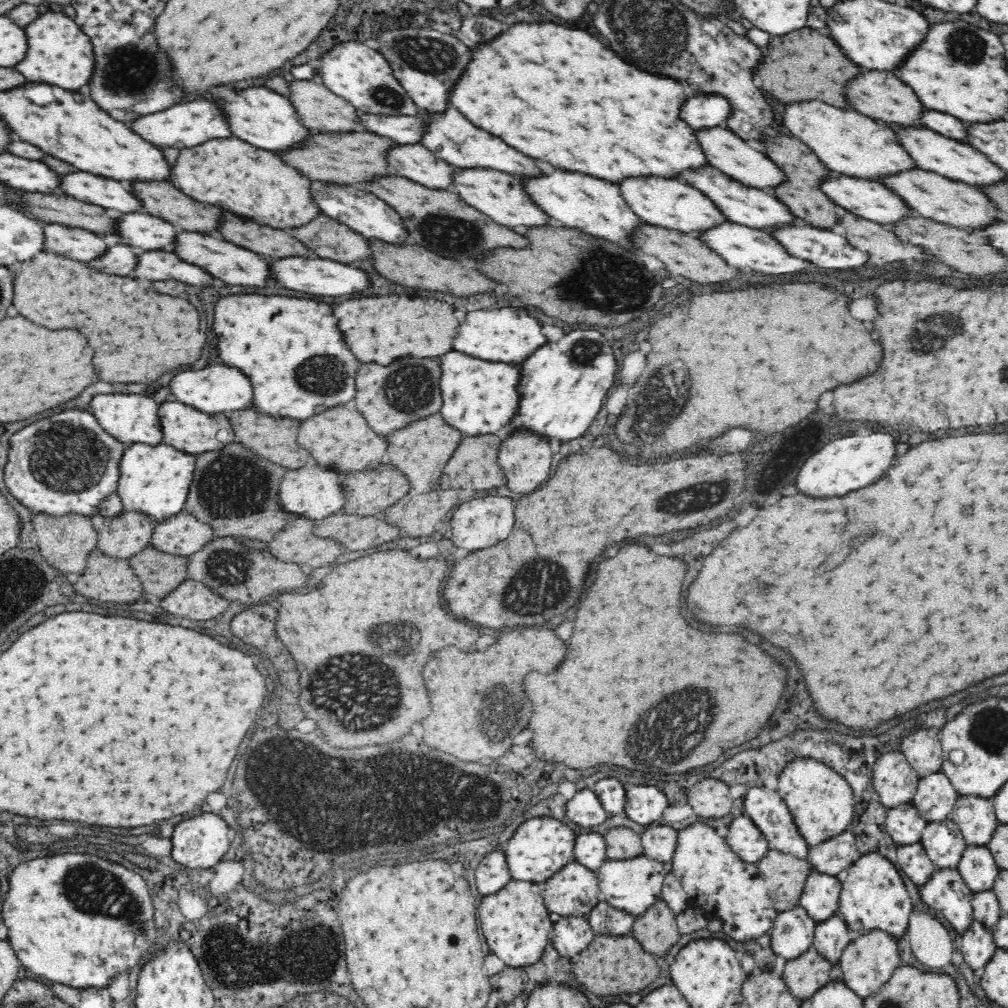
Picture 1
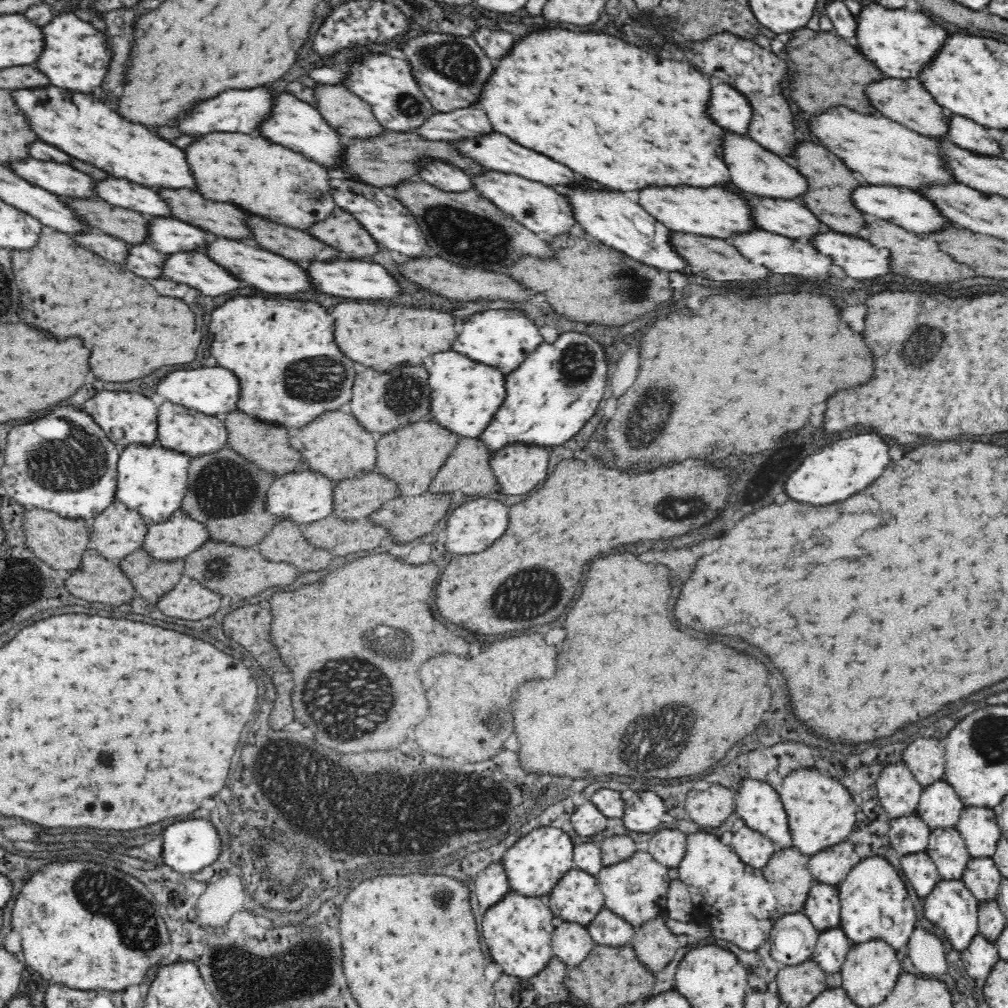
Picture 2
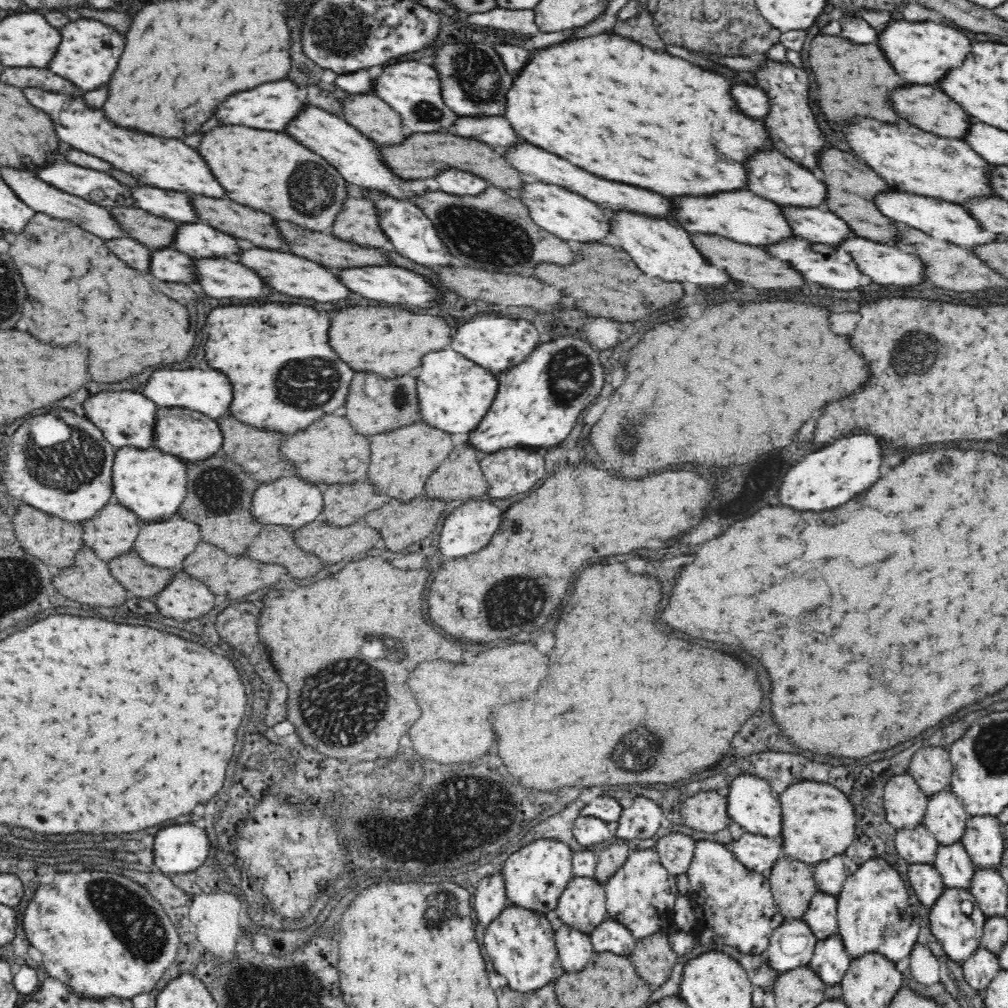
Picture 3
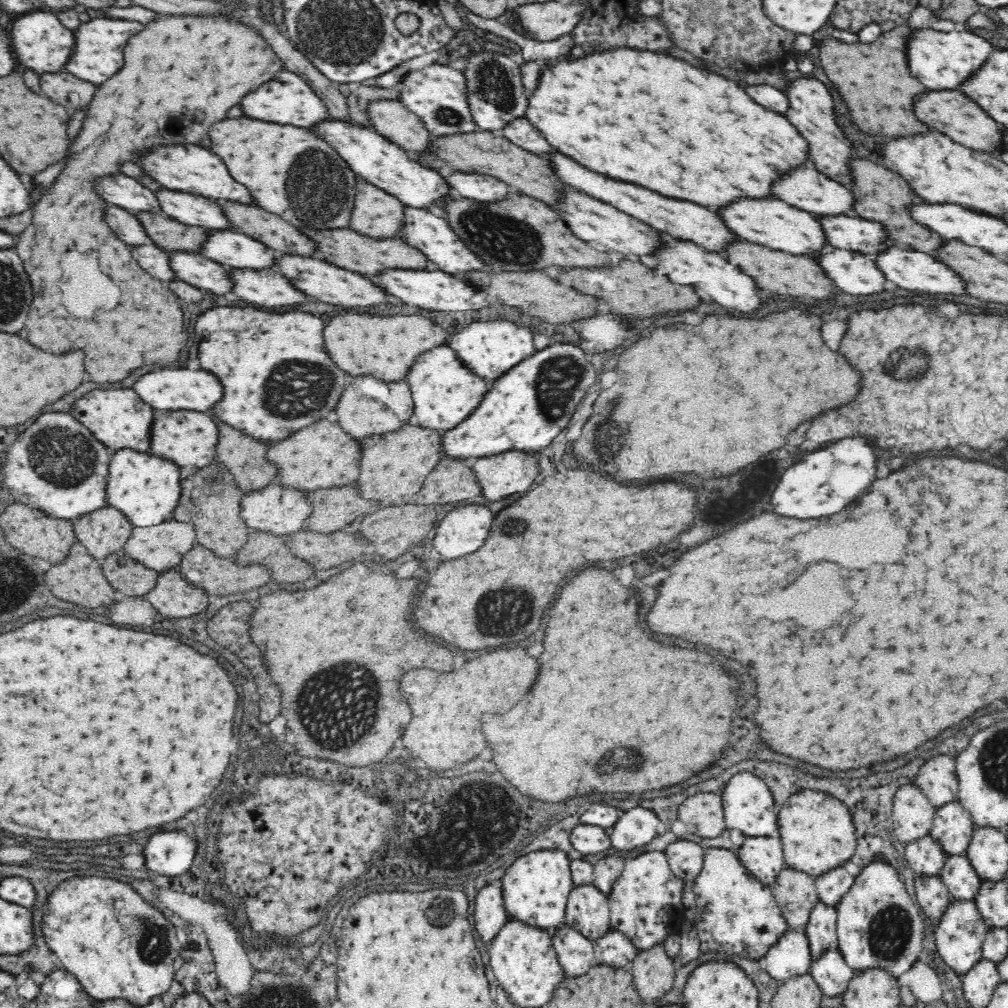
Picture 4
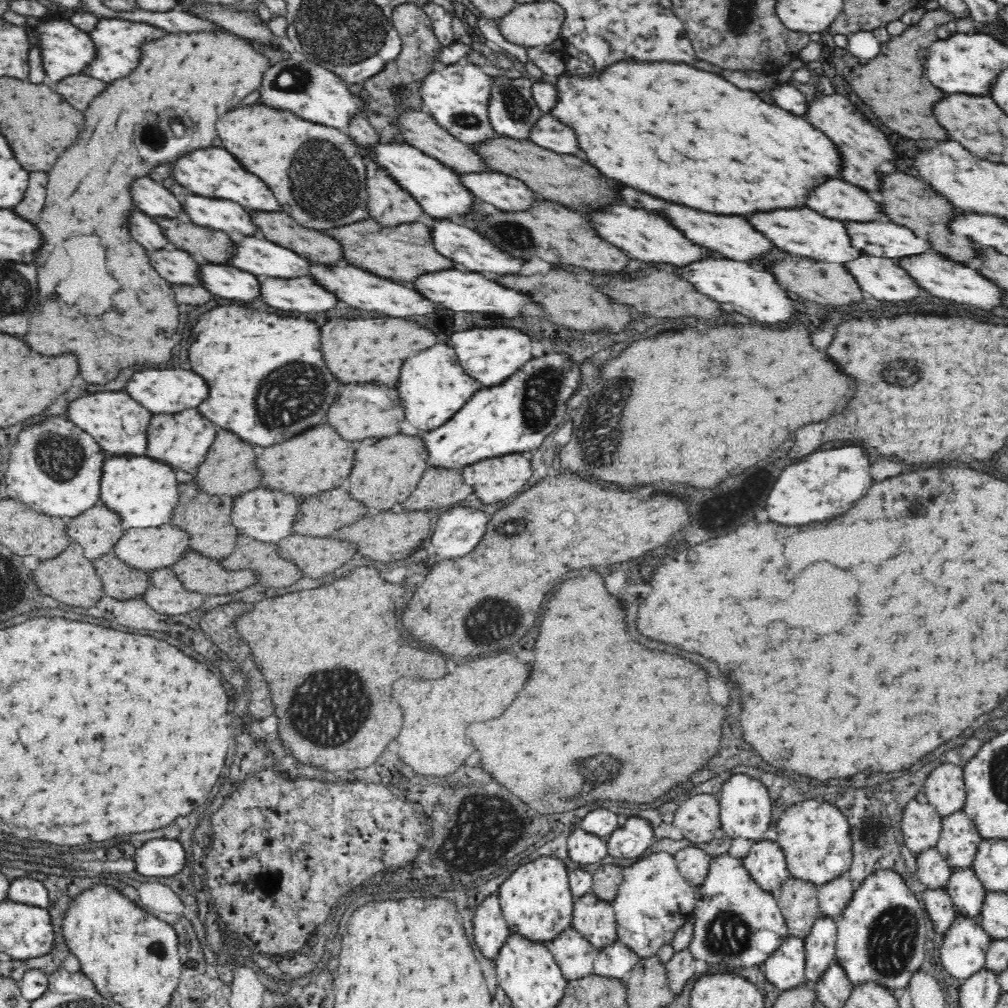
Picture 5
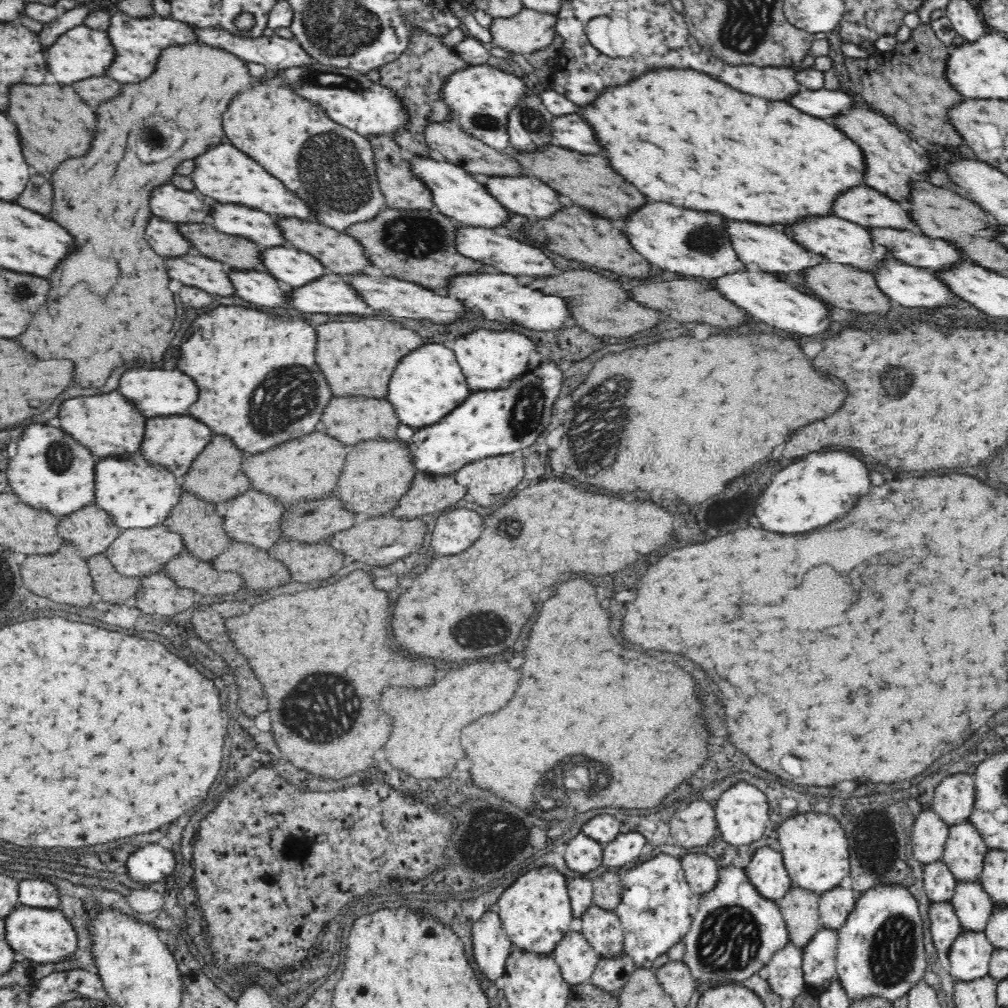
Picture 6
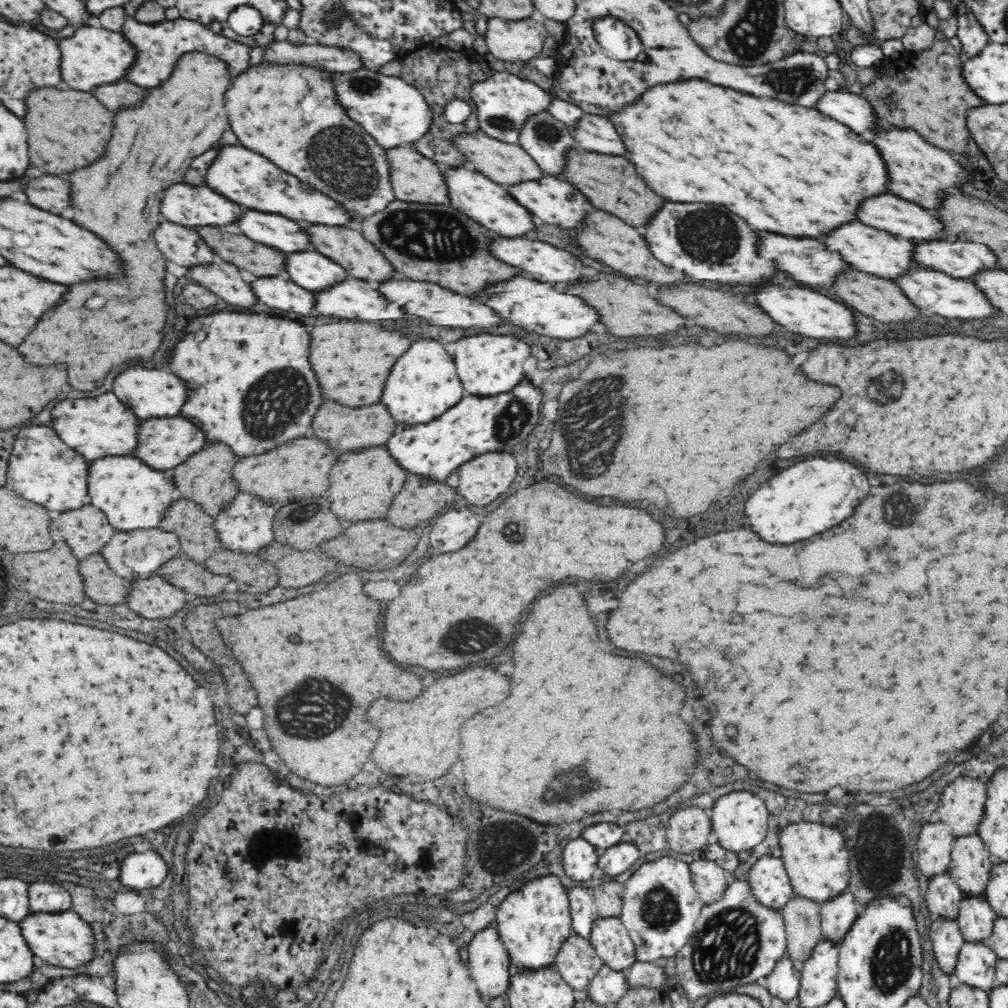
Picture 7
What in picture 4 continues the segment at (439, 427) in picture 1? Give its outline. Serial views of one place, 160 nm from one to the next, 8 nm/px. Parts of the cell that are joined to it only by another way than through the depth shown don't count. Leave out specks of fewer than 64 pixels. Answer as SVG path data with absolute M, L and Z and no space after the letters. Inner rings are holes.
M406 426L386 436L362 438L360 476L356 482L360 496L366 500L376 500L382 508L408 504L410 498L422 488L424 478L438 464L438 440L438 432L416 426Z

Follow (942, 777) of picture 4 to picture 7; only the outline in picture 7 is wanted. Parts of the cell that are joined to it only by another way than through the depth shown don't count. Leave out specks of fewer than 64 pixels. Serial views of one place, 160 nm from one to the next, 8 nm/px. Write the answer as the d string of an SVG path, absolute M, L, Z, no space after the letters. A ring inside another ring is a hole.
M956 778L946 785L939 807L941 821L958 839L978 834L986 811L987 783L976 778Z

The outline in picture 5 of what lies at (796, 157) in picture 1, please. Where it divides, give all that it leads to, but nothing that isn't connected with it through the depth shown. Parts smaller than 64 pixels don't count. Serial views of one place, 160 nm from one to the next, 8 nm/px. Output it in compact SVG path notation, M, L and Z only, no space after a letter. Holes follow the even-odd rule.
M894 172L884 176L884 188L876 195L886 211L888 218L896 224L902 224L916 233L916 236L924 237L932 243L933 252L944 252L948 254L946 258L958 260L958 262L966 262L966 260L978 260L980 256L980 246L973 240L968 240L964 236L954 236L950 230L952 220L960 214L958 207L946 196L942 196L940 192L934 190L930 183L924 178L918 178L906 173Z

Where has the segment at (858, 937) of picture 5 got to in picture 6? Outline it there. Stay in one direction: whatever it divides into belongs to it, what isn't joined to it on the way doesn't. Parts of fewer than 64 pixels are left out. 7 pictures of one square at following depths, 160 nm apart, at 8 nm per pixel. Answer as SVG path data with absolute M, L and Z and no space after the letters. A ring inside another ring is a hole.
M876 886L862 895L838 932L837 976L851 1002L866 998L883 998L891 1005L894 1000L906 998L909 990L924 978L926 952L924 951L922 919L912 894L902 886Z

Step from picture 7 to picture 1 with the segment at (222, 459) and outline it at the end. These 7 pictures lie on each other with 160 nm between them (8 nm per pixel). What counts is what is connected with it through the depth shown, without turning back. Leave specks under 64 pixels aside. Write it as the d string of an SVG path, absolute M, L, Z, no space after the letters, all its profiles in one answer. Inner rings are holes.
M242 410L242 412L234 412L234 414L230 412L226 416L230 418L230 424L234 430L234 442L240 442L250 452L254 452L274 464L292 468L292 470L308 464L306 460L310 458L310 454L306 450L298 448L298 444L296 444L298 424L294 424L294 420L278 420L278 418L262 416L260 412L254 412L254 410Z

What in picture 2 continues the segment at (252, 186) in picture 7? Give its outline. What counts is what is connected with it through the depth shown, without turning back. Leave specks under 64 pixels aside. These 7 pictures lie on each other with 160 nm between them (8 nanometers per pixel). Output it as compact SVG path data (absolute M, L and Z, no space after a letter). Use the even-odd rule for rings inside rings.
M46 86L32 90L16 90L14 100L18 100L18 106L24 112L30 112L30 116L34 116L34 128L38 128L40 140L48 140L48 144L58 146L60 150L84 162L90 162L116 178L128 178L144 186L198 190L196 176L182 148L170 144L164 138L158 138L154 132L146 130L140 124L130 124L122 120L114 110L104 106L92 94L80 94L56 86ZM76 106L80 108L78 112ZM82 108L84 118L76 116L82 114Z

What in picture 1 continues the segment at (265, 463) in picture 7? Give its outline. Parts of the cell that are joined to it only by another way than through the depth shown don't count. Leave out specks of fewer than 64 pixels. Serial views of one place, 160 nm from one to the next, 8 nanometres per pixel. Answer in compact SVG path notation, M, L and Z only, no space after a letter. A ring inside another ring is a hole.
M342 406L330 408L306 422L302 422L298 432L298 444L310 452L310 456L324 468L334 470L341 481L350 472L362 472L382 464L382 454L386 452L386 442L380 434L366 426L366 420L358 416L356 410L346 410Z

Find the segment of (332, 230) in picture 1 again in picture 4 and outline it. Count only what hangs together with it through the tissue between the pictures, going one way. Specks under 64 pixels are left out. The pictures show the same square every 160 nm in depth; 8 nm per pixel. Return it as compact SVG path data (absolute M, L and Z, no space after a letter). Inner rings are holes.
M360 179L348 227L372 237L394 237L404 224L407 206L372 181Z

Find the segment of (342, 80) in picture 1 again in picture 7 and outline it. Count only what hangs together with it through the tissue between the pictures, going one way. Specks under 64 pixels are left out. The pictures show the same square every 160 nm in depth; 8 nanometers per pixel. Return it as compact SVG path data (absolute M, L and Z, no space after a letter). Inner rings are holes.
M493 71L490 80L476 82L472 86L472 99L476 104L480 132L507 143L518 143L520 132L532 116L547 112L552 104L552 96L534 83L520 78L512 72Z

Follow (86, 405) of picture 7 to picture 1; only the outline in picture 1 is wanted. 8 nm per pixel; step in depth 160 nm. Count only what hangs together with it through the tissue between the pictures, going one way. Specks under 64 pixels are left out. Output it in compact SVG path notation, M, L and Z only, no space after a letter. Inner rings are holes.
M98 394L90 402L90 412L96 416L98 424L116 440L123 444L160 444L162 442L162 430L158 428L158 404L140 394Z

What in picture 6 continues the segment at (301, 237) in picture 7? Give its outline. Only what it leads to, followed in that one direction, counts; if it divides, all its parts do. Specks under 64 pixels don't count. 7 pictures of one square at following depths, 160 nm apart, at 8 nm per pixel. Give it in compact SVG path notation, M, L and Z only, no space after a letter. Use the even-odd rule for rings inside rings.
M218 204L218 216L214 216L214 224L226 234L250 238L264 248L276 248L286 244L286 238L276 220L270 214L258 212L254 208Z

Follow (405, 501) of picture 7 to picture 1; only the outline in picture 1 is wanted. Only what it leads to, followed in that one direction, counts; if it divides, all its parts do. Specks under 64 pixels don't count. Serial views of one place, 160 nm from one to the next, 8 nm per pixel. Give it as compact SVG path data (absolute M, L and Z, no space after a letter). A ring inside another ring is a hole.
M474 436L474 438L462 438L460 446L448 460L442 478L440 478L440 488L450 488L460 490L492 490L505 484L505 478L502 478L502 472L498 472L496 464L496 454L500 446L498 436Z

